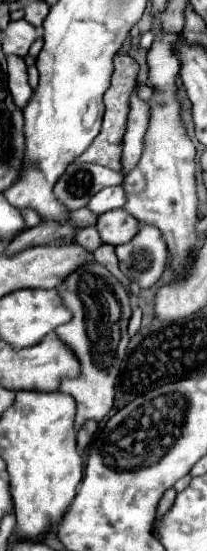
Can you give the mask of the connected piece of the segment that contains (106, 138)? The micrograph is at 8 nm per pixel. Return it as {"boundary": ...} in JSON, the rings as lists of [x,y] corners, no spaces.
{"boundary":[[[123,53],[115,55],[113,65],[115,65],[115,71],[111,75],[111,85],[109,85],[109,89],[105,93],[103,127],[101,127],[99,135],[95,137],[95,141],[91,143],[91,147],[83,155],[79,155],[75,161],[97,163],[97,165],[103,165],[103,167],[111,167],[115,171],[121,171],[121,167],[119,167],[119,143],[123,139],[123,131],[125,131],[125,123],[127,123],[127,111],[129,111],[127,99],[129,99],[129,95],[131,95],[131,91],[133,91],[133,87],[137,83],[137,71],[139,71],[139,67],[137,67],[137,63],[135,63],[133,57],[123,55]]]}

